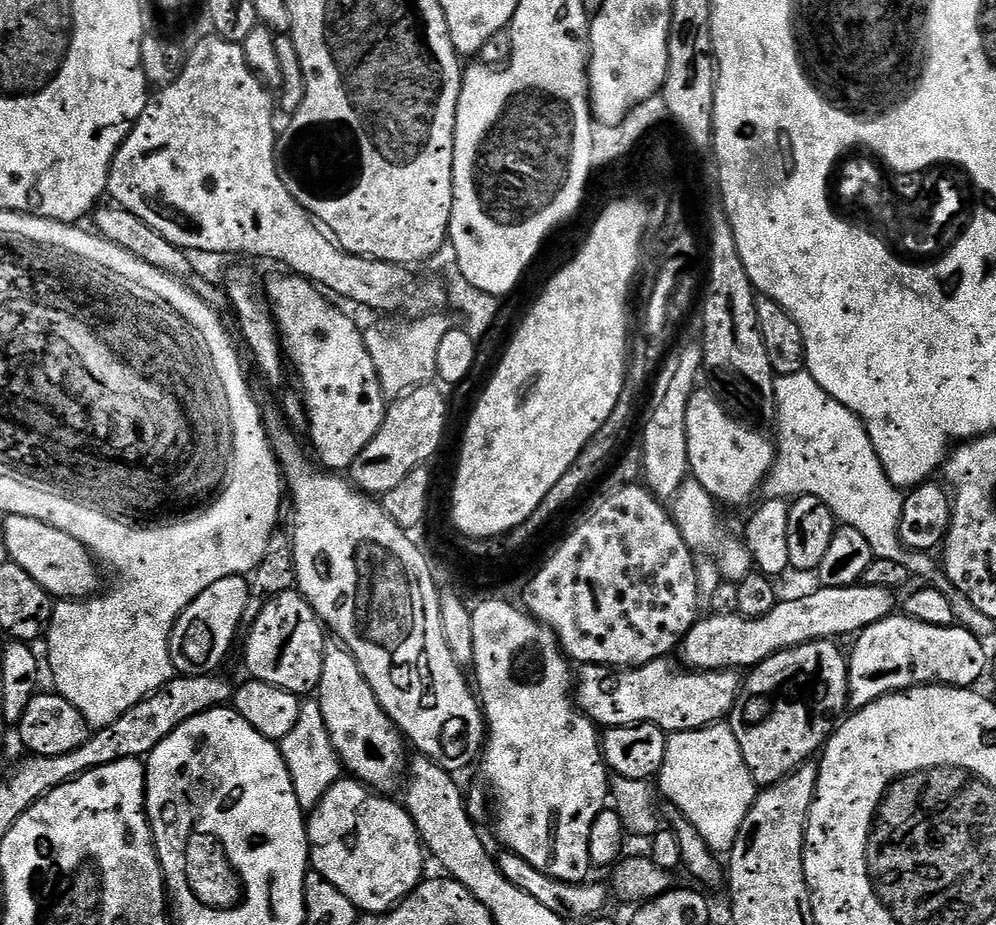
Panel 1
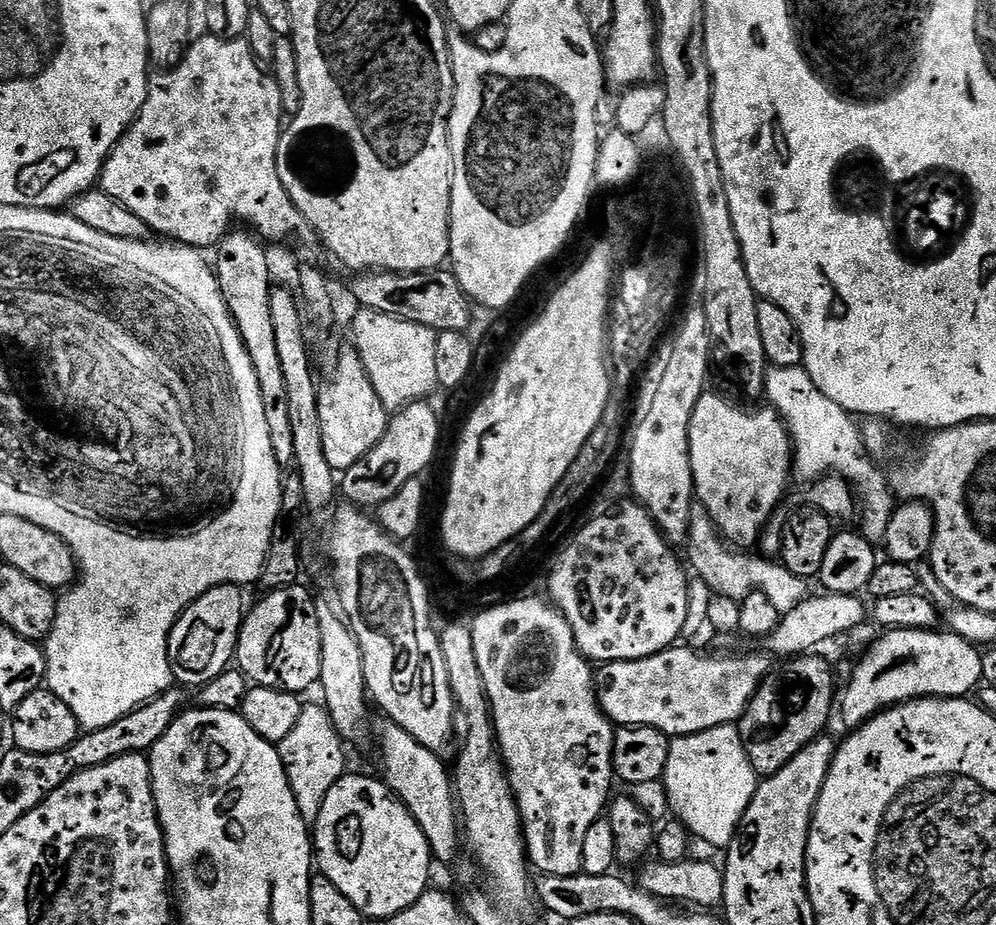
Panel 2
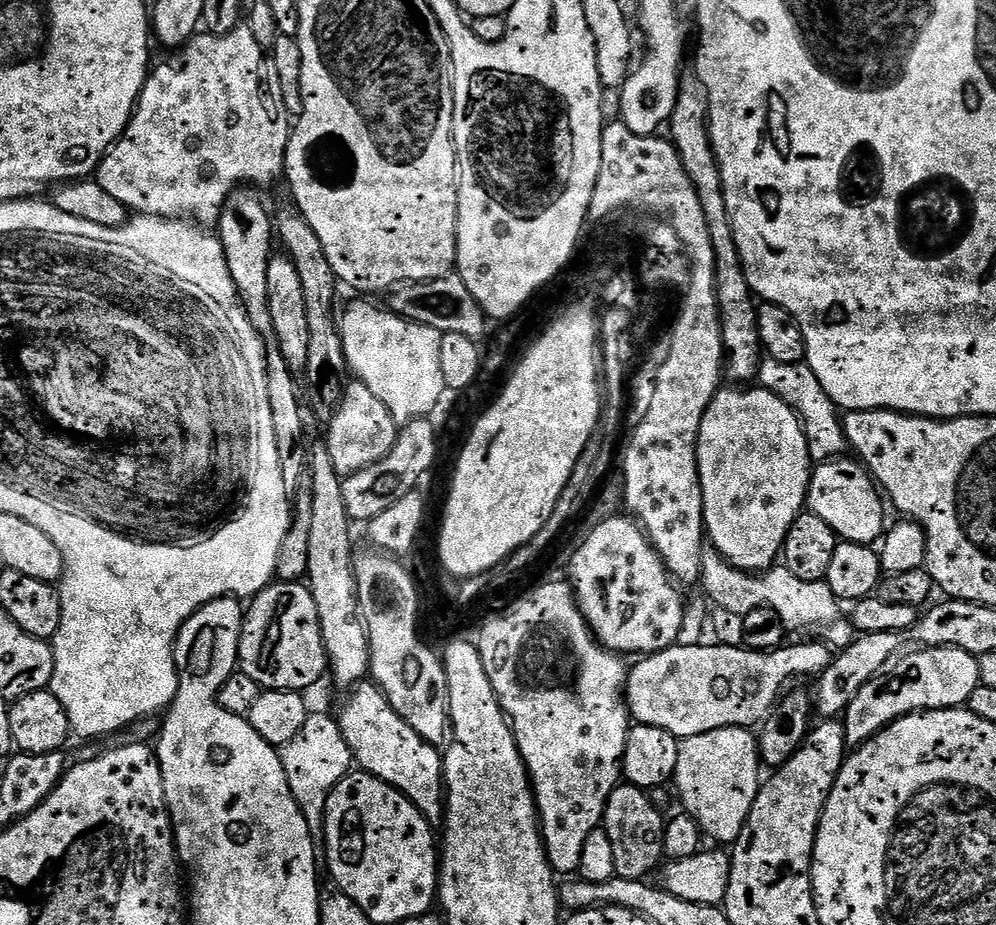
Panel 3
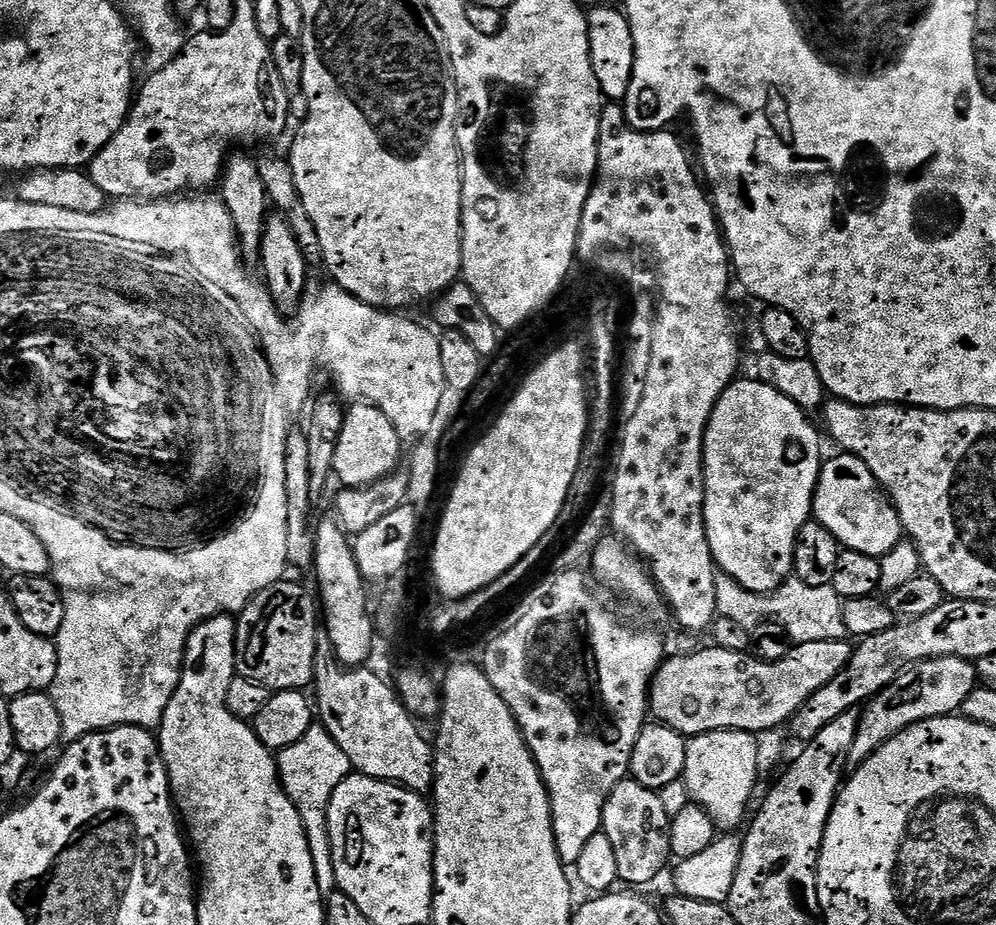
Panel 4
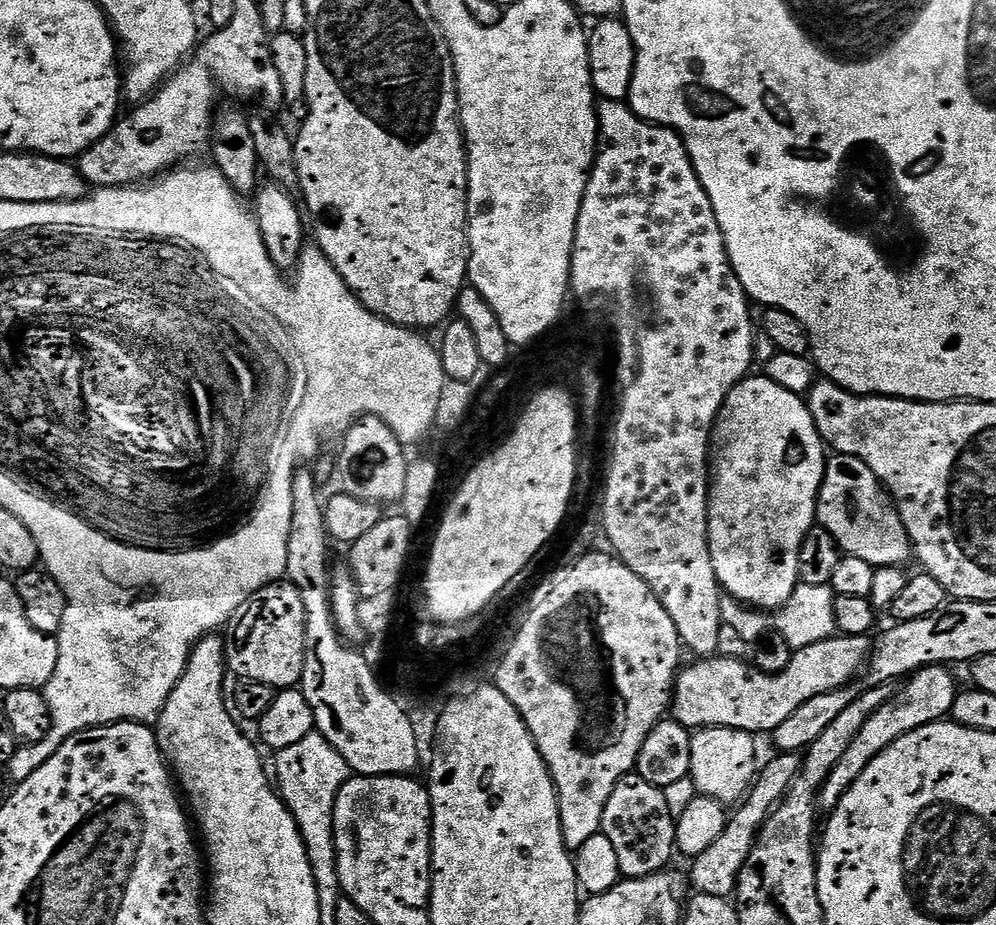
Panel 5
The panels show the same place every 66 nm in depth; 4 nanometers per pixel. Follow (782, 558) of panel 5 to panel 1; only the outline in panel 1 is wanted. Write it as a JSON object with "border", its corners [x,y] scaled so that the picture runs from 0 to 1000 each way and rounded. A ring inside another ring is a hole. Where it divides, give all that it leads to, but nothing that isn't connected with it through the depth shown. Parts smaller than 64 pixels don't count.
{"border":[[[714,423],[696,424],[689,439],[689,478],[694,514],[724,546],[743,549],[758,538],[771,518],[777,496],[777,480],[763,467],[750,463]]]}

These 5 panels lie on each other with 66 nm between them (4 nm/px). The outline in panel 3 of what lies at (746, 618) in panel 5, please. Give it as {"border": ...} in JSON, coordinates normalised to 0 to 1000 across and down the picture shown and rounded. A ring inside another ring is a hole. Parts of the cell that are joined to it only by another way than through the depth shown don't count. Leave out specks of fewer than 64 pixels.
{"border":[[[708,591],[705,599],[705,616],[703,617],[702,635],[706,643],[718,656],[733,659],[734,663],[747,667],[753,659],[775,657],[785,668],[788,680],[795,679],[835,679],[835,688],[847,694],[856,686],[857,680],[850,669],[843,670],[844,650],[839,648],[837,638],[828,628],[805,629],[805,625],[797,625],[793,616],[786,612],[776,612],[770,618],[756,621],[738,614],[732,605],[728,605],[718,592]]]}

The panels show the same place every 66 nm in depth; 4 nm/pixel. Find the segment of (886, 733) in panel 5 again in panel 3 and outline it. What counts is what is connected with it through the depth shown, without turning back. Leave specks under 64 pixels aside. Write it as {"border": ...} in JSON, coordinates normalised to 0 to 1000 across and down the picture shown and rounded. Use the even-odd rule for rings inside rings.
{"border":[[[924,698],[919,703],[921,705],[916,705],[913,709],[905,708],[891,724],[874,731],[865,746],[857,750],[857,759],[853,759],[851,769],[845,775],[847,797],[852,810],[862,809],[889,785],[916,770],[967,765],[971,762],[974,750],[978,750],[978,746],[984,743],[982,712],[976,706],[958,698]]]}

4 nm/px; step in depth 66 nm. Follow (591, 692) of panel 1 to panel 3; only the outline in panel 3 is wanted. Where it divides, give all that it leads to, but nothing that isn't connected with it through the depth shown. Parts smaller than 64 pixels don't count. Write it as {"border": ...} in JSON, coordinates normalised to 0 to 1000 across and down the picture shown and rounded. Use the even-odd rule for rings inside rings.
{"border":[[[677,696],[667,704],[646,710],[630,728],[627,749],[632,773],[638,782],[657,784],[668,788],[679,799],[699,797],[713,789],[756,786],[766,782],[782,758],[785,744],[801,731],[822,732],[824,726],[835,719],[836,702],[827,696],[787,696],[779,702],[762,703],[749,698],[727,698],[722,696],[699,696],[685,698]]]}

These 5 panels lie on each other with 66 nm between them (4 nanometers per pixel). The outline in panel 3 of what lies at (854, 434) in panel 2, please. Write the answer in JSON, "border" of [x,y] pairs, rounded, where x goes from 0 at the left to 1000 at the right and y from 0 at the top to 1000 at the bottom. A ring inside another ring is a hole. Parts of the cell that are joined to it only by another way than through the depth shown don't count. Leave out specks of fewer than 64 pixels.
{"border":[[[768,388],[761,403],[761,415],[762,418],[773,422],[781,430],[785,430],[789,439],[798,443],[803,457],[807,459],[807,468],[811,475],[811,485],[816,498],[826,499],[832,495],[842,494],[846,490],[843,488],[852,483],[851,475],[847,472],[844,446],[839,436],[833,430],[833,426],[825,422],[825,413],[821,413],[817,400],[813,400],[810,391],[794,394]]]}

